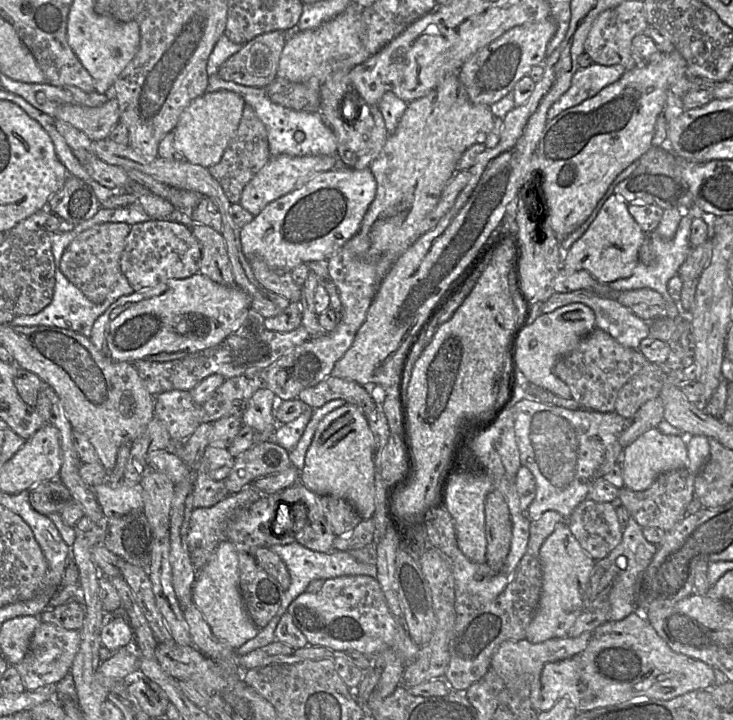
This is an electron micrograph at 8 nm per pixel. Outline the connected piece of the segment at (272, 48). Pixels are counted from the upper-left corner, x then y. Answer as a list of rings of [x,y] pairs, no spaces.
[[[279,30],[256,36],[220,66],[218,76],[240,85],[266,89],[277,77],[286,39],[286,33]]]

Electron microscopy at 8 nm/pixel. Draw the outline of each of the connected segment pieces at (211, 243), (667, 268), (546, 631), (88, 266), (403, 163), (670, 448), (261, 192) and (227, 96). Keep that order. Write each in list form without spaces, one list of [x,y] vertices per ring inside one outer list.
[[[199,223],[192,224],[190,229],[201,247],[200,273],[218,284],[234,286],[232,266],[223,235]]]
[[[694,205],[692,208],[684,210],[677,231],[674,237],[670,240],[661,238],[656,232],[646,233],[649,235],[650,246],[655,255],[654,263],[652,265],[645,265],[639,261],[630,277],[609,283],[610,288],[614,291],[637,290],[642,288],[652,289],[662,296],[667,310],[666,317],[674,319],[675,317],[681,315],[682,311],[679,304],[675,303],[668,293],[668,282],[673,276],[677,275],[679,268],[686,260],[689,251],[692,248],[690,245],[690,225],[693,217],[698,215],[698,213],[701,212],[695,208]]]
[[[566,521],[558,523],[552,534],[543,542],[539,558],[542,568],[541,595],[525,635],[525,639],[531,643],[566,637],[585,609],[586,592],[595,566],[595,560],[580,546]]]
[[[123,222],[97,224],[77,235],[60,260],[64,276],[91,302],[102,303],[121,274],[120,258],[131,226]]]
[[[457,72],[445,76],[424,97],[407,104],[396,130],[388,136],[382,151],[369,166],[375,177],[377,190],[359,231],[370,238],[369,255],[394,263],[421,236],[418,224],[438,204],[444,188],[456,173],[456,166],[462,154],[473,144],[484,143],[493,126],[494,115],[490,106],[474,104],[469,100]]]
[[[651,428],[641,434],[634,442],[624,448],[621,457],[623,487],[633,491],[646,490],[662,473],[686,468],[686,435],[666,435],[657,428]]]
[[[279,155],[271,157],[251,181],[244,187],[239,203],[252,215],[259,215],[274,200],[300,188],[314,176],[331,169],[342,167],[336,155],[293,157]]]
[[[227,90],[205,92],[195,98],[180,114],[172,131],[174,147],[188,162],[210,168],[221,160],[224,151],[235,136],[244,107],[244,99],[235,92]]]

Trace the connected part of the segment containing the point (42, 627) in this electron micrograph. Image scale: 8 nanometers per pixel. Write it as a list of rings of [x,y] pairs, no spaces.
[[[40,621],[30,640],[23,660],[14,665],[25,690],[32,691],[48,685],[56,685],[70,673],[73,660],[80,645],[80,632],[68,630],[54,624]]]

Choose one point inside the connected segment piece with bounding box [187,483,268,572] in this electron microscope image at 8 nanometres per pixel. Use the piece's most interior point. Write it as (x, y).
(207, 525)

